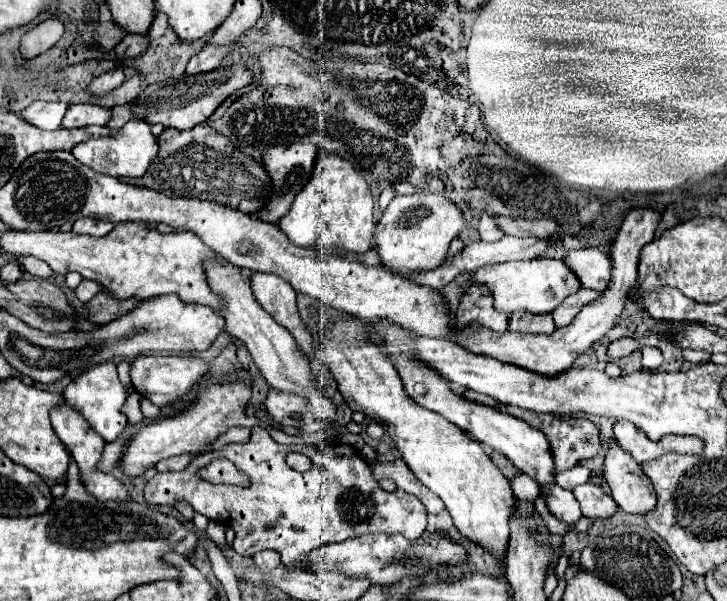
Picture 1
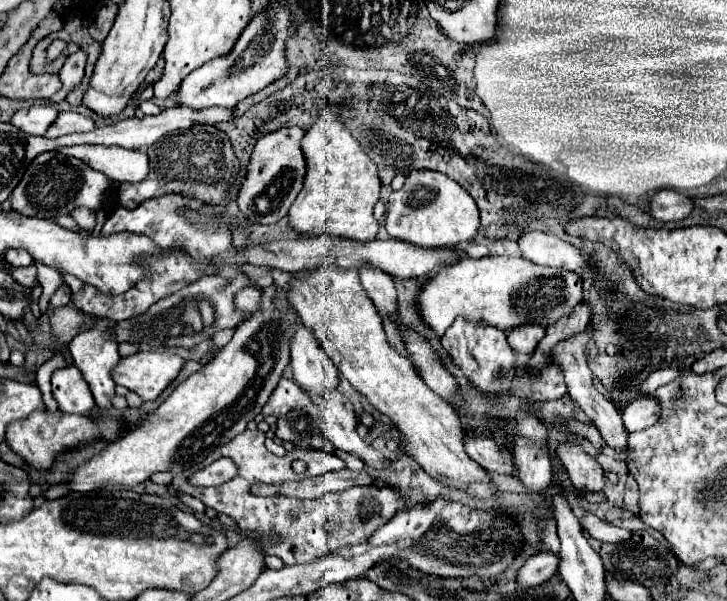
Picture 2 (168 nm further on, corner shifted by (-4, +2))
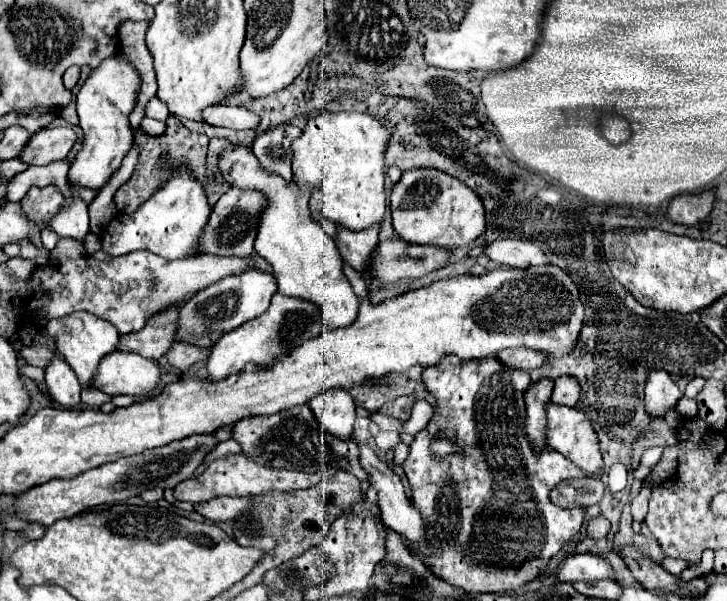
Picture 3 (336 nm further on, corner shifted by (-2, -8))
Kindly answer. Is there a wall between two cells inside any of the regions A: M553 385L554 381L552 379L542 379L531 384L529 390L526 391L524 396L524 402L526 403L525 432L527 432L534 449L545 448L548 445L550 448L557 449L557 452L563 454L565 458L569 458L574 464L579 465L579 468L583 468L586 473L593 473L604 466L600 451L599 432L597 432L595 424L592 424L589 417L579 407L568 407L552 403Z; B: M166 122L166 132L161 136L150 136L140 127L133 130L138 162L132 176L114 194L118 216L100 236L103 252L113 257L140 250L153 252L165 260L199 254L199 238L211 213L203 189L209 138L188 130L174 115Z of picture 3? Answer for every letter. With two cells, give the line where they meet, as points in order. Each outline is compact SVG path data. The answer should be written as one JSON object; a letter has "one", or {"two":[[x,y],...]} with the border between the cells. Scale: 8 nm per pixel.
{"A":{"two":[[550,401],[544,406],[546,419],[544,435],[547,444]]},"B":{"two":[[203,184],[183,163],[180,163],[151,195],[134,210],[129,213],[118,214]]}}

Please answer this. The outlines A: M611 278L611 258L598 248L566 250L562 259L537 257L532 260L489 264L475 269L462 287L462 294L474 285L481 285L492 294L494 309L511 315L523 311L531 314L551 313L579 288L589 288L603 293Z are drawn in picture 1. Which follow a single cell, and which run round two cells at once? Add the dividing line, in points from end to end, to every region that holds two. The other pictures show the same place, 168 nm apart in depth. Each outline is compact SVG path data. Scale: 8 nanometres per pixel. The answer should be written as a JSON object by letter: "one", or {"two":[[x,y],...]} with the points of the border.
{"A":{"two":[[561,259],[575,275],[581,286]]}}

